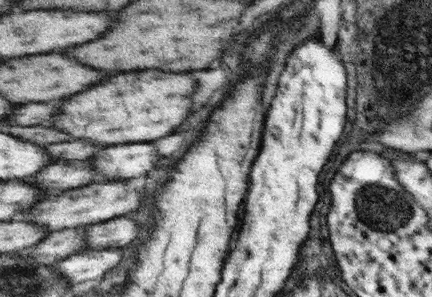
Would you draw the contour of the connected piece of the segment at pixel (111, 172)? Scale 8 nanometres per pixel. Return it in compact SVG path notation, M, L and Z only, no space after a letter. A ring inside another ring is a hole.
M134 143L106 147L96 153L92 163L100 175L106 175L110 179L130 179L152 171L158 159L160 155L152 143Z

